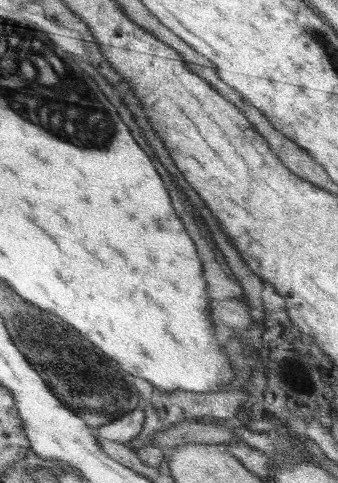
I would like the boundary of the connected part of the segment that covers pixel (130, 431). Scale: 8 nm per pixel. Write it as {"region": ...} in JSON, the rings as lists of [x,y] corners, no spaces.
{"region":[[[140,406],[111,423],[94,428],[93,431],[98,437],[125,444],[141,433],[143,424],[144,410]]]}

